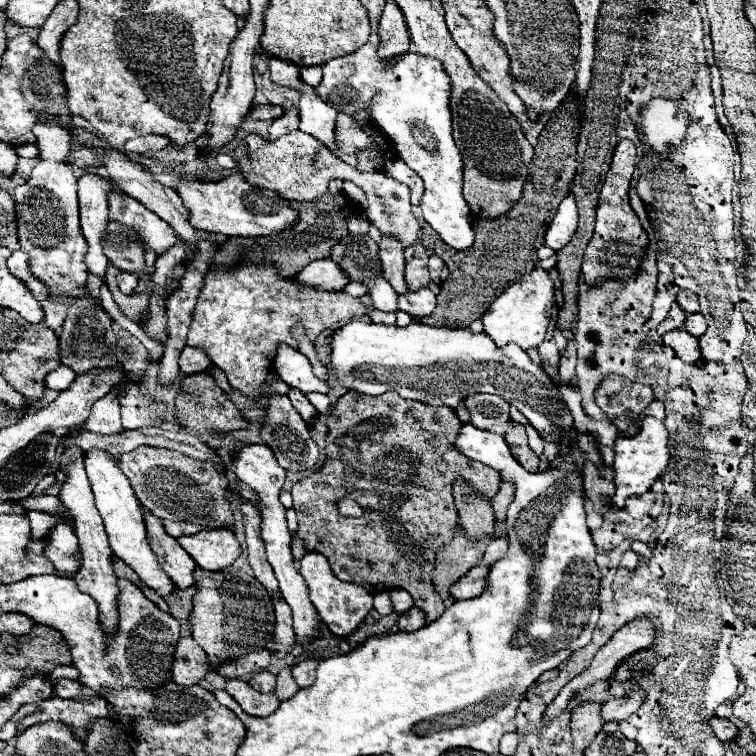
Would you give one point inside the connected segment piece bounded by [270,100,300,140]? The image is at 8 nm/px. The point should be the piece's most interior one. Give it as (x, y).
(288, 122)

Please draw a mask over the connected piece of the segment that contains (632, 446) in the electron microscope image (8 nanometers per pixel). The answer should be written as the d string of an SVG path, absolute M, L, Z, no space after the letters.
M644 416L640 432L630 438L616 440L614 446L614 482L616 494L612 496L612 506L624 508L624 500L632 494L644 494L650 486L668 470L670 452L668 452L668 428L662 420L654 416Z

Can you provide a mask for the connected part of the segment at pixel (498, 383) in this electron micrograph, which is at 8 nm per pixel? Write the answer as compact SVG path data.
M356 318L346 326L332 330L328 346L328 368L348 392L378 396L394 390L406 400L450 408L456 408L460 400L470 394L498 394L516 406L550 442L556 444L564 436L574 438L572 414L562 404L560 390L544 368L536 366L520 346L510 344L498 348L484 332L472 334L468 328L432 328L418 322L402 328Z

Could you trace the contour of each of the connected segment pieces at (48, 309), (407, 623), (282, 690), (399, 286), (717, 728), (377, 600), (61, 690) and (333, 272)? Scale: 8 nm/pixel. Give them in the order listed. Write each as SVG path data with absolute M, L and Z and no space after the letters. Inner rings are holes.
M44 300L44 312L46 312L46 318L44 318L44 324L52 330L58 330L62 328L64 324L64 318L66 318L66 312L68 308L64 304L56 304L56 302L50 302L50 300Z
M412 606L408 612L404 612L400 616L400 620L398 620L398 628L400 630L418 630L424 624L426 624L426 614L416 606Z
M288 666L282 668L282 670L278 672L278 684L276 684L276 692L274 692L274 694L276 694L280 700L286 700L286 698L294 696L298 690L300 690L300 688L298 688L296 680L292 680L292 670L290 670Z
M382 236L380 260L382 260L382 270L388 282L394 286L394 290L398 294L406 292L408 286L404 282L404 248L400 248L400 240L396 240L396 236Z
M714 716L708 724L712 726L714 734L716 734L722 742L732 742L732 740L740 734L738 726L734 726L734 724L732 724L730 720L726 720L726 718L716 718L716 716Z
M380 592L374 596L374 608L384 616L384 614L390 614L392 612L392 602L388 598L388 592Z
M62 678L58 680L56 688L54 688L54 694L60 696L60 698L74 698L78 696L82 690L82 684L78 680L68 680L68 678Z
M330 258L310 262L296 274L296 280L300 280L300 284L312 284L312 288L324 288L326 292L338 292L348 284L348 278Z

